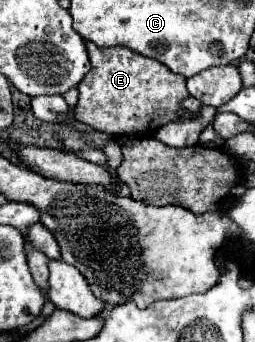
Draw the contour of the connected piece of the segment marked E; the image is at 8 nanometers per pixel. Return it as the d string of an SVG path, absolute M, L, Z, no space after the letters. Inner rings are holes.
M86 43L92 69L78 85L78 103L76 103L76 119L96 131L108 133L108 135L154 135L160 125L166 125L170 121L184 121L188 117L196 117L196 113L190 113L182 107L182 101L190 97L186 89L186 79L178 73L172 73L156 59L148 59L144 55L138 55L126 47L98 47L94 43Z

